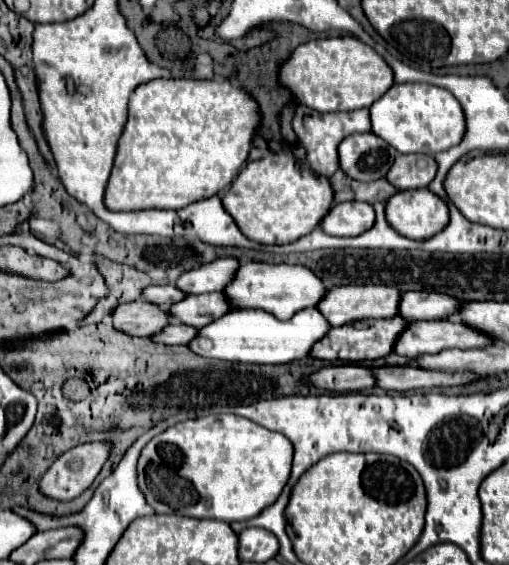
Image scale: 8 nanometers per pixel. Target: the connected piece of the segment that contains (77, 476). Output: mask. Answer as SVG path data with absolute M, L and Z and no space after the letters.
M85 443L85 445L77 445L69 451L65 451L63 455L59 455L39 481L41 495L45 495L47 499L53 499L53 501L73 501L75 497L79 497L101 471L103 463L109 457L109 449L111 447L107 443Z

